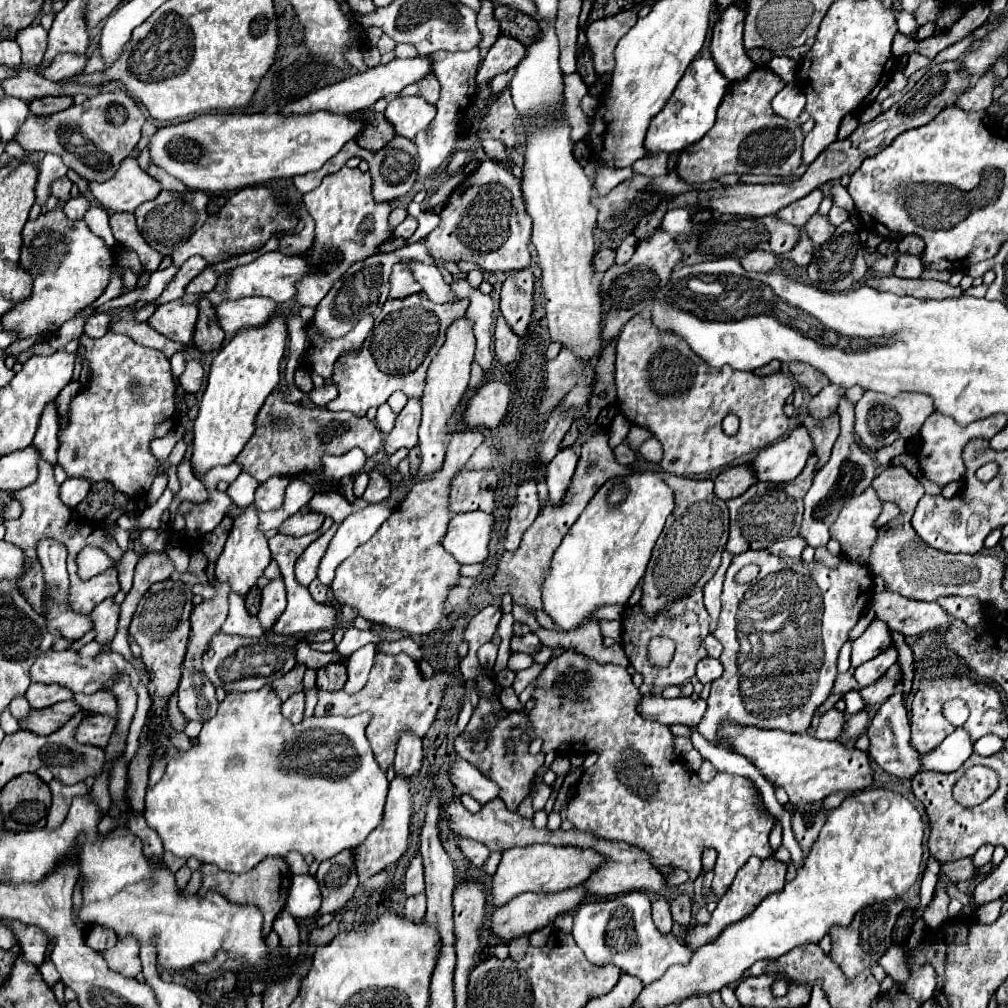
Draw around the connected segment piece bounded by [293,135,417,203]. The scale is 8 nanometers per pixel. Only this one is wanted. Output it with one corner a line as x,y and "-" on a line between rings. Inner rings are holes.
395,137
391,143
387,143
381,151
367,151
363,147
359,147
355,141
349,141
337,155
331,158
323,169
315,171
315,173
307,173
307,175
301,175
301,177
295,177
293,183
295,187
301,191
301,193
309,193
311,189
317,187
317,183
321,183
321,179
329,173
334,173
345,166
346,162
351,157
361,157
369,163
369,173
371,173
371,179
373,179
373,199
377,199
379,203
381,201
391,201
391,199
397,199
397,197
403,197
409,193
409,189
413,187
415,179
417,179
417,149
415,149
415,143
411,139
405,139
405,137

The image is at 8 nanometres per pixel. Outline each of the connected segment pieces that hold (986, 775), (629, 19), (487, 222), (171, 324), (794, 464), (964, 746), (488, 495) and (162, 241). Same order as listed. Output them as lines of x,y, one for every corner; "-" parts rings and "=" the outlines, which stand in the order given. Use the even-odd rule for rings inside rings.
981,765
970,768
953,787
953,797
963,807
983,803
999,785
996,771
=
639,5
631,7
629,11
623,11
615,17
607,17
601,21
595,21
587,27
587,47
591,51
591,61
597,75
611,73
615,67
613,49
617,47
617,41
635,25
637,21
=
485,159
479,169
467,175
451,193
439,215
441,223
427,235
427,247
435,259
471,261
489,273
521,271
533,263
529,253
531,219
525,215
521,183
501,163
-
487,245
497,245
497,249
489,251
=
171,301
157,307
157,311
149,317
149,325
165,337
187,345
193,341
197,315
197,305
181,305
179,301
=
799,425
789,437
759,451
751,465
759,481
787,483
803,471
809,455
813,455
813,441
809,437
809,431
=
957,727
933,751
921,755
921,771
953,773
973,753
973,741
965,729
=
475,469
475,471
461,471
451,483
451,513
465,513
481,509
485,513
493,513
497,509
495,495
497,495
499,477
493,469
=
161,191
159,197
155,197
153,201
141,203
135,209
137,227
145,237
145,241
155,251
159,251
161,255
171,255
173,247
181,245
185,239
189,239
189,235
193,235
193,231
203,227
207,219
207,203
209,203
209,197
203,191
185,191
185,193

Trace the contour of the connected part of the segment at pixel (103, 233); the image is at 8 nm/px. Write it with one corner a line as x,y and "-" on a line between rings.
91,206
86,211
83,219
95,233
103,238
107,246
112,246
116,244
115,238
109,226
109,215
108,212
101,207

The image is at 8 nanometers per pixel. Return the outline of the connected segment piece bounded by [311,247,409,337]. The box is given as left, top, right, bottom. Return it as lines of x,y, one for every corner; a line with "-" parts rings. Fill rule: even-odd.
407,247
397,249
393,253
371,255
371,257
363,259
363,261
353,263
349,267
349,271
345,271
345,275
341,275
341,279
329,289
327,297
323,297
323,301
317,305
317,313
315,313
313,321
311,321
311,325
317,327
327,337
339,337
339,335
345,335
347,331
351,331
361,315
367,315
367,313
375,315
377,311
381,311
383,303
389,297
391,267
395,263
399,263
403,257
409,257

